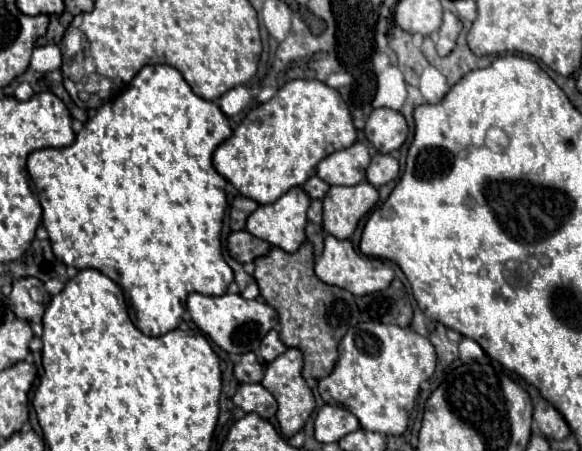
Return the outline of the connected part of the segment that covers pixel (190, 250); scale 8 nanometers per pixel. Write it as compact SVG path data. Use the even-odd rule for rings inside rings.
M146 65L130 83L130 87L118 95L112 101L106 101L96 115L84 123L84 129L76 135L76 141L70 147L60 147L60 149L38 149L30 153L28 157L28 175L34 181L34 187L40 197L40 205L44 209L42 213L42 223L50 235L52 251L54 255L64 263L72 265L76 269L98 269L104 275L108 275L112 281L116 281L122 291L126 293L128 307L130 307L130 319L132 323L144 333L144 335L164 335L172 329L176 329L182 323L184 317L184 307L186 297L190 293L202 293L202 295L224 295L228 285L234 281L234 273L230 265L222 257L222 245L220 245L220 231L222 231L222 219L226 211L226 179L214 169L212 165L212 153L214 149L232 135L228 117L220 111L220 107L212 101L200 99L194 95L190 85L184 81L178 69L170 65Z

